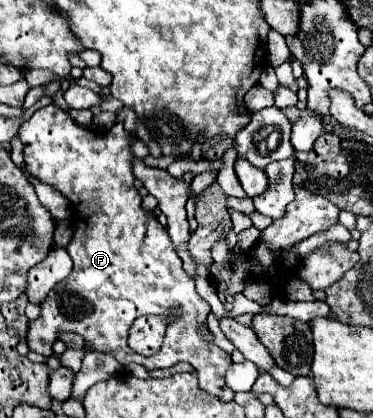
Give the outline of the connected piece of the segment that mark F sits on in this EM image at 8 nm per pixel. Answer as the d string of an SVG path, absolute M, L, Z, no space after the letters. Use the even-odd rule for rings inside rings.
M48 104L32 114L32 118L20 128L18 138L24 144L24 160L28 170L38 180L60 190L72 202L78 214L74 236L70 244L66 246L68 254L74 260L74 270L64 282L56 284L56 288L48 292L48 296L40 304L42 308L40 316L28 324L28 336L26 336L28 348L32 352L52 356L54 350L46 346L52 346L62 332L76 332L84 336L84 340L94 350L112 354L122 366L136 362L144 366L146 370L154 370L154 368L168 368L178 362L188 362L198 372L202 390L206 390L208 394L224 402L230 402L234 398L234 392L224 382L224 372L232 364L230 354L226 354L216 344L206 340L206 336L200 332L206 328L210 304L198 296L194 278L188 276L186 270L182 268L182 260L174 252L172 242L168 240L166 228L152 214L146 214L142 210L142 196L134 188L134 172L132 172L134 154L130 150L134 134L124 130L120 122L114 124L110 130L80 128L70 118L70 114L62 112L54 104ZM142 314L162 314L168 318L164 344L150 358L136 354L132 348L128 348L128 342L126 342L132 322Z

